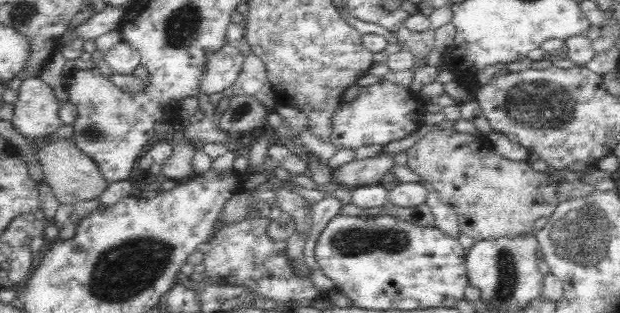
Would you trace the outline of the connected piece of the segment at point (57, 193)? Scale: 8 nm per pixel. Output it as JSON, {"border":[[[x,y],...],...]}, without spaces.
{"border":[[[49,137],[30,141],[36,142],[38,145],[37,159],[44,173],[44,181],[52,189],[54,198],[63,204],[71,205],[78,201],[98,198],[108,186],[108,181],[102,176],[101,170],[93,158],[82,153],[71,139],[59,140],[50,144],[47,144],[47,139]]]}

